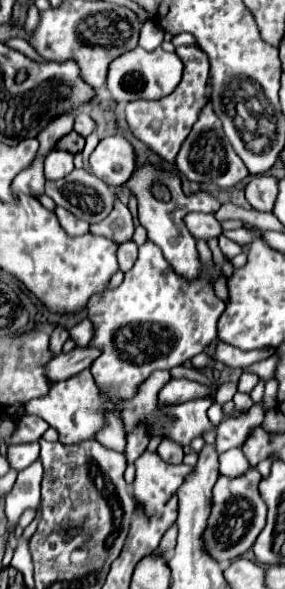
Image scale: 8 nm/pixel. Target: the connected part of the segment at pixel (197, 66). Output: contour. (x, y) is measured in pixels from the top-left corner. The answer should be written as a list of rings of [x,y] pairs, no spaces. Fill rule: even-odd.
[[[179,47],[177,55],[183,61],[185,71],[183,71],[183,79],[181,79],[179,87],[171,95],[167,95],[159,101],[139,99],[139,101],[131,101],[125,105],[125,115],[127,115],[131,133],[169,163],[175,161],[175,155],[181,149],[183,141],[187,139],[193,123],[197,121],[201,107],[207,103],[205,81],[209,77],[207,55],[199,47]]]

